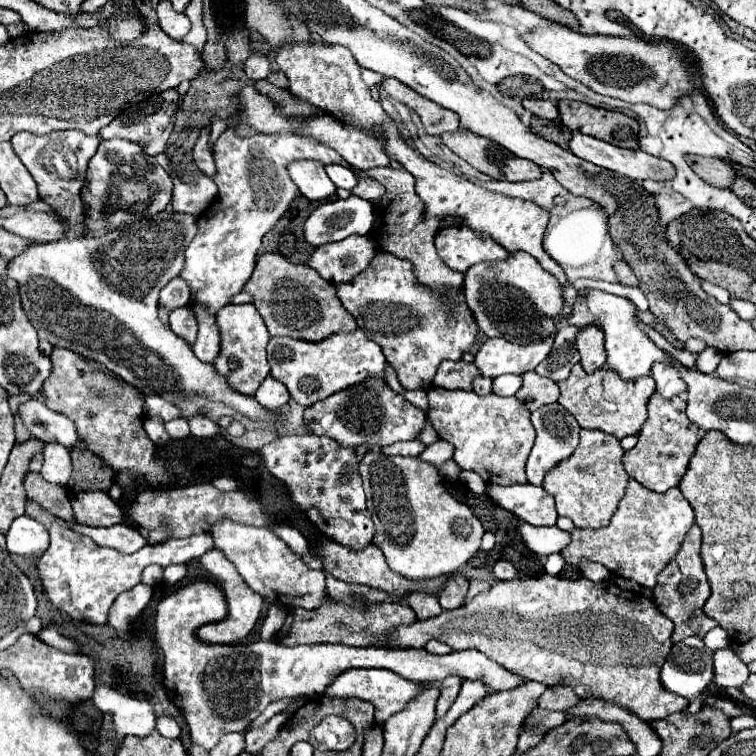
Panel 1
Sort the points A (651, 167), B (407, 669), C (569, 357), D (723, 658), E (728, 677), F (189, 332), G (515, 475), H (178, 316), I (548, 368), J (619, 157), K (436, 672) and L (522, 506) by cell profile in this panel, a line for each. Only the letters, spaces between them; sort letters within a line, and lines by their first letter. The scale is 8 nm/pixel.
A J
B K
C I
D E
F H
G
L

